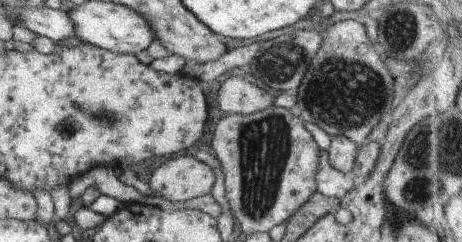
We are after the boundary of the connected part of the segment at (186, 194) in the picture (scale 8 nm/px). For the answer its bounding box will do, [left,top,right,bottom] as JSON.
[147,155,214,201]

